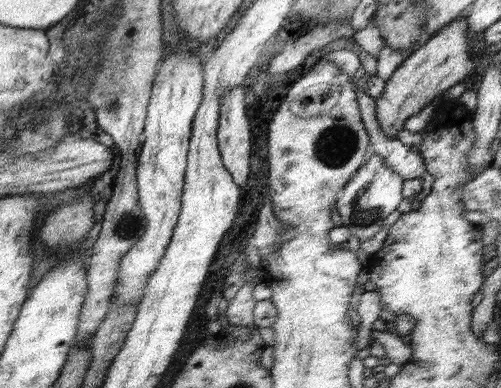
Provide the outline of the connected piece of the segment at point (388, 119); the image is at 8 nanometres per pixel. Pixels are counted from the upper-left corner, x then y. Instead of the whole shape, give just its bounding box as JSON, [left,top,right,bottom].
[375,17,478,139]

